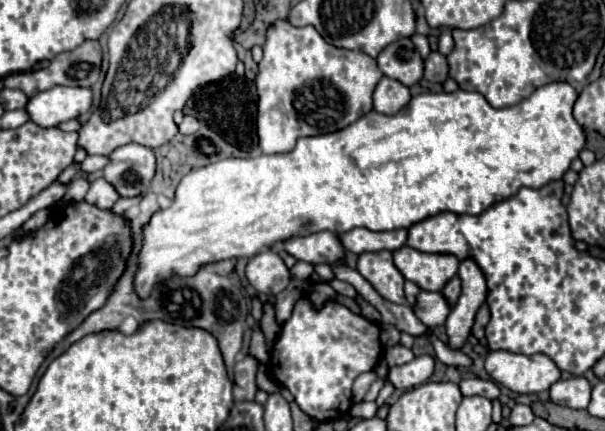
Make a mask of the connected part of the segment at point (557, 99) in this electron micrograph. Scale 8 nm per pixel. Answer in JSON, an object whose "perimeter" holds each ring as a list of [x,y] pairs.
{"perimeter":[[[564,81],[548,83],[540,89],[536,89],[520,105],[502,107],[502,109],[494,109],[480,93],[472,93],[472,91],[460,91],[458,89],[454,93],[420,93],[420,95],[412,97],[410,103],[392,117],[382,115],[378,111],[370,111],[368,115],[360,117],[358,121],[354,121],[346,129],[318,135],[318,137],[298,139],[296,147],[288,153],[260,155],[254,159],[222,159],[222,161],[210,163],[206,167],[194,169],[180,181],[180,185],[176,189],[176,197],[172,201],[172,207],[162,209],[156,215],[152,215],[150,223],[144,227],[144,247],[140,253],[140,271],[136,275],[136,291],[140,297],[144,297],[144,295],[148,295],[148,291],[152,291],[152,287],[160,279],[166,279],[172,273],[194,275],[198,271],[198,267],[202,267],[210,261],[216,261],[216,259],[252,257],[258,251],[262,251],[264,247],[272,247],[274,243],[286,241],[294,235],[302,237],[302,235],[310,235],[310,233],[318,233],[318,231],[344,233],[344,231],[350,231],[350,227],[366,227],[370,231],[392,231],[392,229],[400,229],[400,227],[410,227],[410,225],[426,219],[428,215],[436,215],[442,211],[452,211],[456,215],[480,215],[492,203],[512,197],[524,185],[538,189],[550,181],[560,181],[564,177],[564,173],[570,169],[570,163],[578,157],[578,153],[586,145],[584,129],[582,129],[582,125],[576,123],[576,119],[572,115],[576,99],[578,99],[578,91],[570,83],[564,83]]]}

